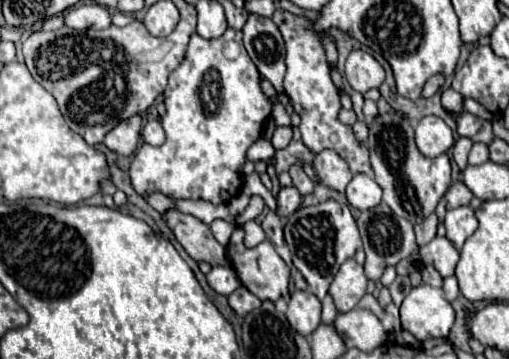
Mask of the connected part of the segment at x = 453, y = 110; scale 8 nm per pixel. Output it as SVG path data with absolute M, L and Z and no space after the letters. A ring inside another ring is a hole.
M448 88L448 90L444 90L442 92L442 106L444 106L444 110L446 112L450 112L450 114L462 114L464 112L464 104L462 104L462 96L458 94L458 92L454 92L452 88Z

